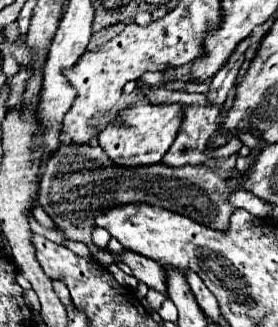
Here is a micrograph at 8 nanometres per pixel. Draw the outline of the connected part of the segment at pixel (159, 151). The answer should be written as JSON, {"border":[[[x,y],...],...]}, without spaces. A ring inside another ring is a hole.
{"border":[[[143,92],[137,94],[137,100],[133,104],[129,104],[127,108],[123,108],[99,134],[99,146],[107,152],[107,156],[111,156],[111,160],[119,166],[143,166],[143,164],[157,164],[163,160],[165,152],[171,148],[171,144],[175,142],[175,136],[179,132],[179,116],[183,116],[183,112],[179,112],[179,108],[185,108],[183,104],[155,104],[151,106],[151,102],[143,96]]]}

